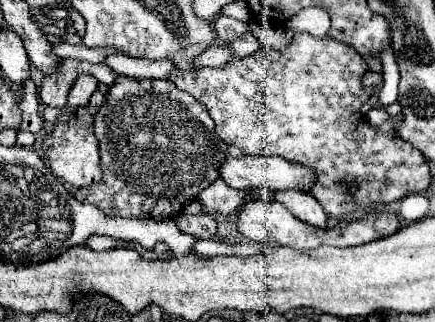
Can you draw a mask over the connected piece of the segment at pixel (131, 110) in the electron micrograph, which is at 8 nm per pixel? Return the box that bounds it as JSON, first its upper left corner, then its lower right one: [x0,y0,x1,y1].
[75,74,229,218]

